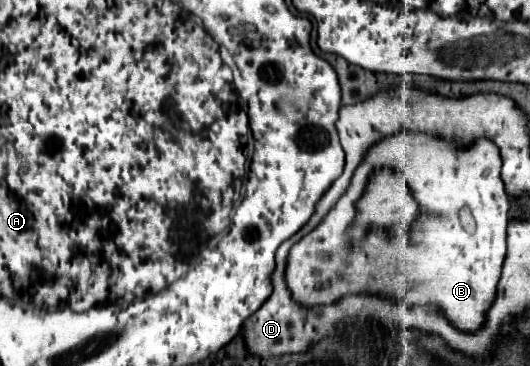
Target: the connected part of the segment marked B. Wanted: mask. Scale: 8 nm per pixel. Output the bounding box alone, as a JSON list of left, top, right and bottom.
[285,130,509,332]

